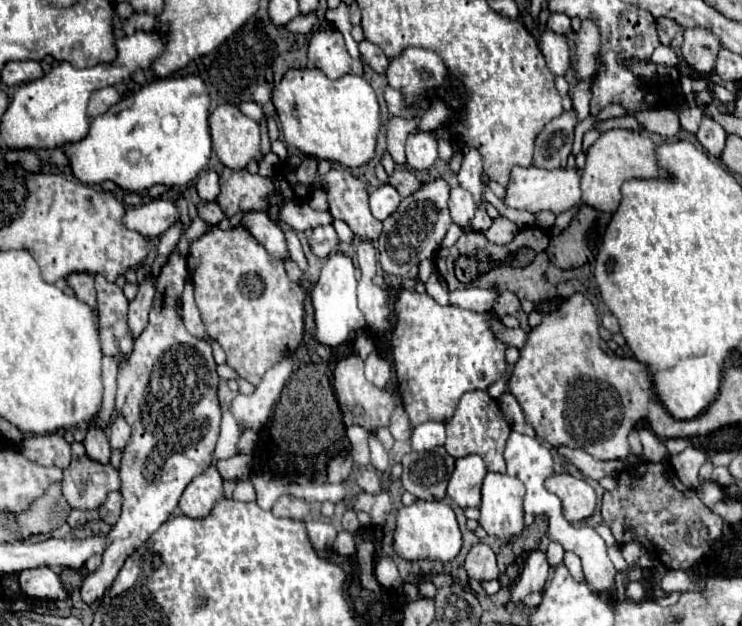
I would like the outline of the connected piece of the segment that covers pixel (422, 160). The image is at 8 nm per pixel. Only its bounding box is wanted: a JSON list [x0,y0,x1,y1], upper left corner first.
[405,128,437,170]

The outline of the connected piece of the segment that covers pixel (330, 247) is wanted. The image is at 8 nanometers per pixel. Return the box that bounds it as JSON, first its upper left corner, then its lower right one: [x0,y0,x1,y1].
[311,226,339,256]

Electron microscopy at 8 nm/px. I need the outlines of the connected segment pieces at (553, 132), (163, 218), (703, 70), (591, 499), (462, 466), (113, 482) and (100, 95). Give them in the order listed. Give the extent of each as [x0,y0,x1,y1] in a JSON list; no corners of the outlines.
[[535,108,577,168],[123,200,181,236],[683,28,723,74],[545,472,597,522],[447,454,487,508],[61,454,119,510],[89,86,121,118]]

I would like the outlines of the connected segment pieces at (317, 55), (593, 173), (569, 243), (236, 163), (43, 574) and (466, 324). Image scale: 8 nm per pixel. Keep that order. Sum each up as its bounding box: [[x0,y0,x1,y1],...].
[[309,22,363,80],[581,130,673,212],[547,208,597,270],[209,104,259,170],[21,568,71,600],[391,290,507,428]]

